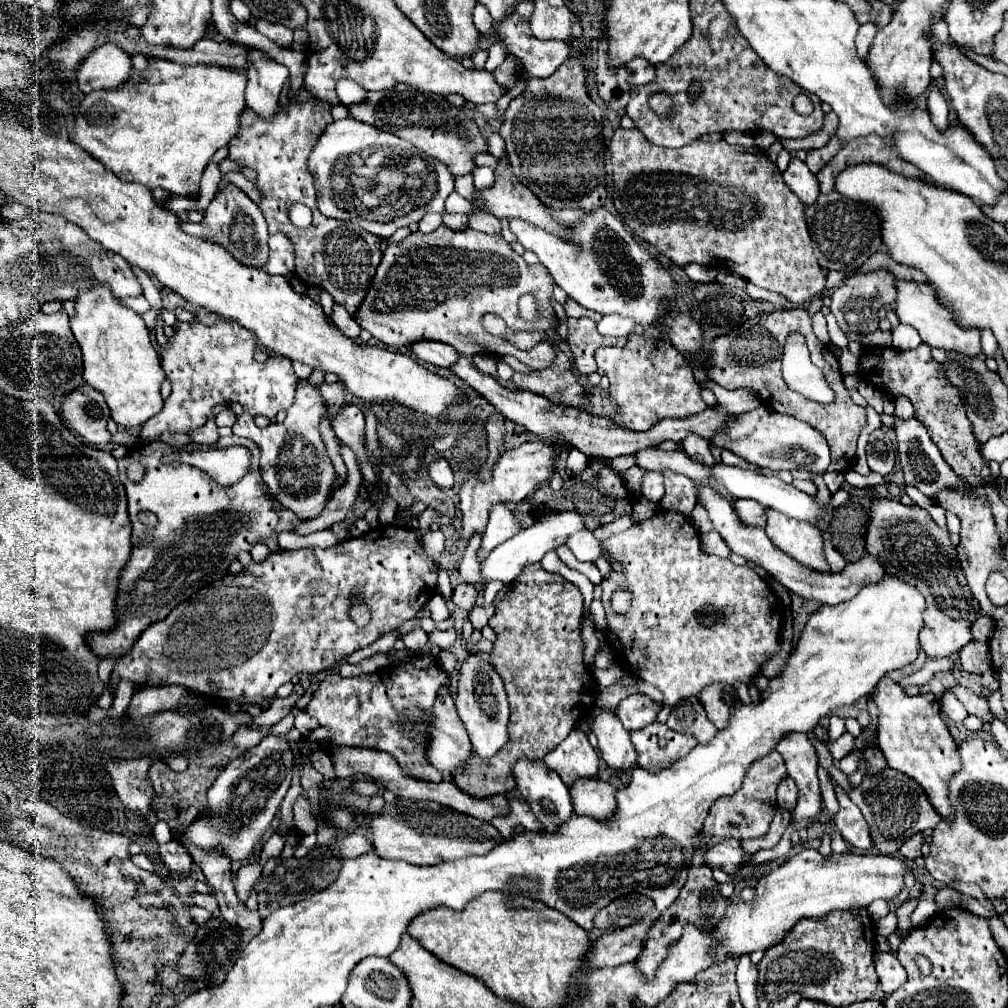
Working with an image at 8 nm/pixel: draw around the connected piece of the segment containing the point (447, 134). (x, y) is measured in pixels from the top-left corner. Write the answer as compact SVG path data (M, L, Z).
M397 83L385 91L367 93L363 103L347 105L347 111L357 121L371 123L387 133L393 133L395 137L411 141L417 149L423 149L423 153L439 159L453 177L473 173L477 169L475 155L487 151L487 143L479 131L479 125L475 119L463 115L463 107L451 105L443 95L419 91L405 83Z

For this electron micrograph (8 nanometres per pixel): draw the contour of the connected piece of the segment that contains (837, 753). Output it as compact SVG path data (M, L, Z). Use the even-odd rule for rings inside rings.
M843 733L833 745L829 745L829 751L833 757L845 757L851 749L853 749L853 735L851 733Z

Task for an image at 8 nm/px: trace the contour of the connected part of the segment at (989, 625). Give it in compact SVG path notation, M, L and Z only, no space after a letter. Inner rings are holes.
M981 615L979 621L975 621L975 627L973 627L975 641L989 641L991 633L993 633L993 621L991 621L991 617L987 619L985 615Z

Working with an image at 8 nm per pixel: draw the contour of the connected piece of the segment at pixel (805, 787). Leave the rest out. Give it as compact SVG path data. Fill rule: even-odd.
M789 733L775 747L787 765L787 775L799 787L799 801L793 809L795 821L817 821L821 811L821 789L817 779L817 753L805 733Z

